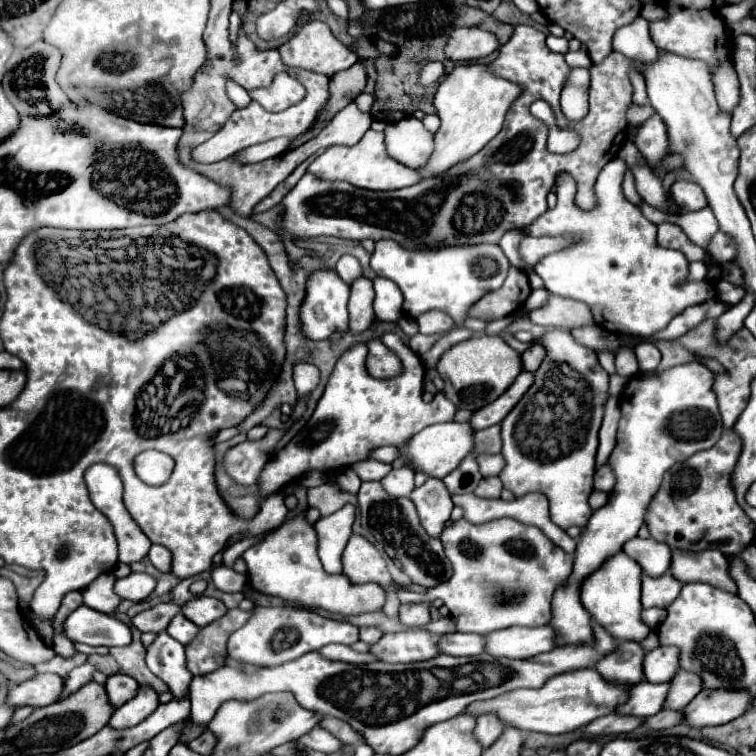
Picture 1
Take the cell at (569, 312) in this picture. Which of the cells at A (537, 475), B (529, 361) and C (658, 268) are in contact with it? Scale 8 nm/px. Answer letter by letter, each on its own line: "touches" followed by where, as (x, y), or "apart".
A: touches (559, 327)
B: apart
C: touches (577, 300)

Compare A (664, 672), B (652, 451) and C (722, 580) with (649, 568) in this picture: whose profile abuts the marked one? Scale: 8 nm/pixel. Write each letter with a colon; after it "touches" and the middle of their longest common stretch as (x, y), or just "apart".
A: apart
B: touches (627, 541)
C: touches (670, 560)

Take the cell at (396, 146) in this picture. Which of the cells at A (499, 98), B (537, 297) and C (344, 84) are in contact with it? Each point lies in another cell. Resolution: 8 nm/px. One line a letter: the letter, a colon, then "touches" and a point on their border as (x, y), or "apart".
A: touches (429, 155)
B: apart
C: apart

